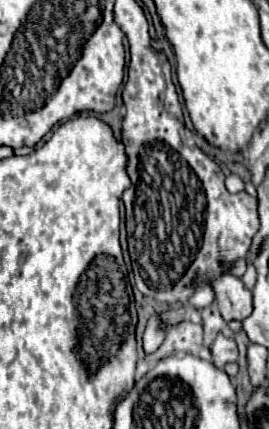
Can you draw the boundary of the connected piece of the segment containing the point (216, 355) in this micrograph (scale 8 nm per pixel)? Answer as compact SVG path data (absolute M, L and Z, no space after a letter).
M219 334L211 346L211 360L213 360L213 366L221 368L221 370L229 362L237 362L237 344L233 342L233 338Z

